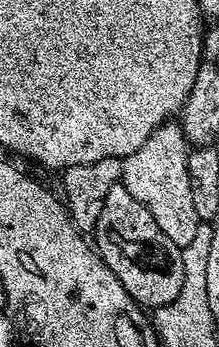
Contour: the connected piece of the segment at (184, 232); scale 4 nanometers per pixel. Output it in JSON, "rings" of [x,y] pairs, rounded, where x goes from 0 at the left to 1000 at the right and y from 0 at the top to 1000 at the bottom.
{"rings":[[[758,352],[699,378],[689,398],[671,398],[616,444],[566,452],[553,476],[548,527],[566,530],[598,571],[653,582],[653,594],[689,605],[689,628],[708,628],[726,663],[808,720],[836,720],[909,677],[909,637],[872,585],[872,524],[854,513],[863,441],[822,354]]]}

